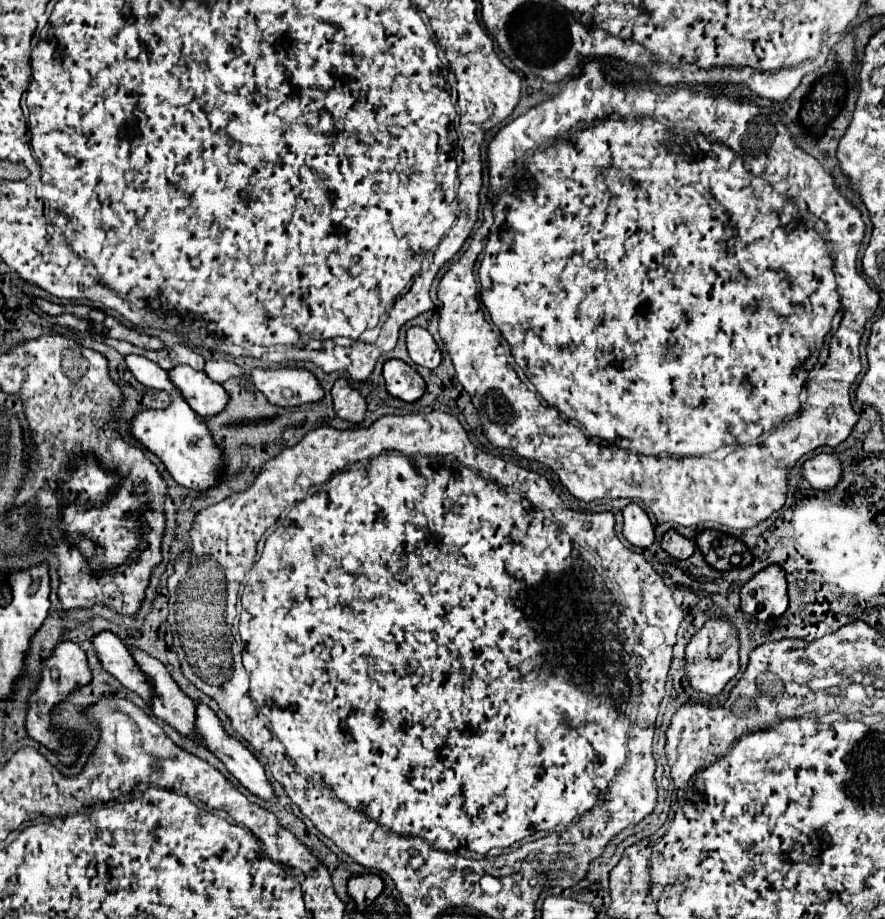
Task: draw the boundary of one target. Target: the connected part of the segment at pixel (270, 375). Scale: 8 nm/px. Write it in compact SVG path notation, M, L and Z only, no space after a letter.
M253 369L245 379L251 381L269 403L279 407L313 403L323 397L315 375L305 369Z

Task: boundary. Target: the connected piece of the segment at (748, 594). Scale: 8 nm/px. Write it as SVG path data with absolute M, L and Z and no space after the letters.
M769 565L741 587L741 611L757 621L771 621L787 609L787 581L779 565Z

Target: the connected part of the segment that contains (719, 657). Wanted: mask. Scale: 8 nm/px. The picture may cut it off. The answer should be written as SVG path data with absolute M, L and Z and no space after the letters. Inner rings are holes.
M709 619L685 647L685 677L689 687L697 693L711 693L711 697L719 697L729 679L733 679L739 671L737 649L739 641L733 625L725 619Z

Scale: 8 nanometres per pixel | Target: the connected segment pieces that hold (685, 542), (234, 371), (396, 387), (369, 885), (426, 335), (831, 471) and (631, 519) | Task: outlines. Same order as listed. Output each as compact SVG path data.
M669 529L661 539L661 547L675 559L687 559L687 557L691 557L695 543L687 537L679 535L675 529Z
M207 361L205 363L205 373L213 379L213 381L227 381L231 377L245 377L243 369L231 361Z
M389 359L385 363L383 377L385 377L387 391L393 397L399 397L407 403L413 403L413 401L421 399L423 393L425 393L423 377L413 367L409 367L407 363L403 363L399 359Z
M361 875L361 877L353 877L347 885L349 895L353 897L353 901L363 901L363 903L371 903L371 899L377 899L383 891L383 879L379 875Z
M411 327L407 329L407 351L409 357L427 369L435 369L441 363L441 351L431 337L431 333L423 327Z
M819 453L811 459L807 459L801 467L801 477L813 487L813 489L831 489L841 479L841 463L835 455Z
M629 503L623 509L623 535L625 539L635 545L635 547L649 547L655 539L653 535L653 525L647 517L647 513L643 511L643 507L639 507L637 503Z

